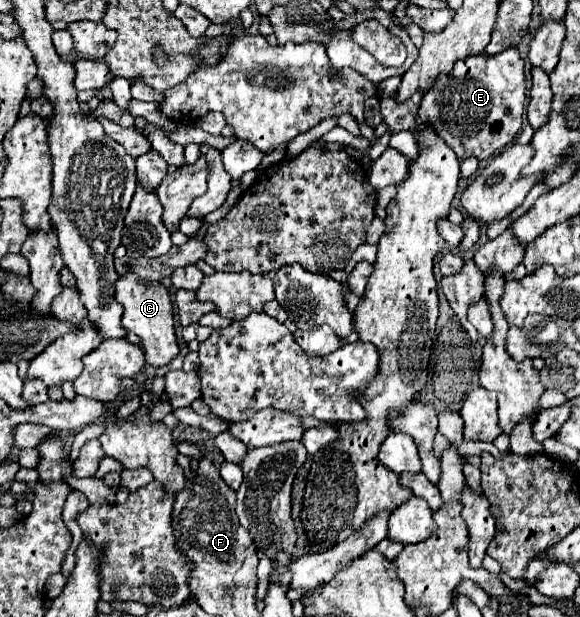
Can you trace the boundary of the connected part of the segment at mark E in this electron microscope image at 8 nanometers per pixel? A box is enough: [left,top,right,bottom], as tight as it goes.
[417,47,525,159]

